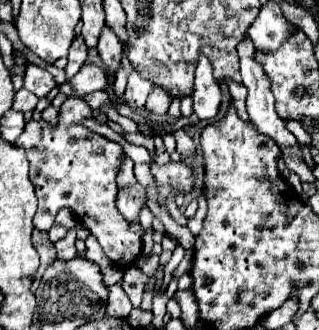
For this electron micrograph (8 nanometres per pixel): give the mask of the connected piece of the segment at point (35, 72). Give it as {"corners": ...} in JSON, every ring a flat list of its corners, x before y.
{"corners":[[28,64,26,66,26,76,24,76,24,88,34,92,38,98,44,98,52,88,56,86,52,74,40,66]]}

